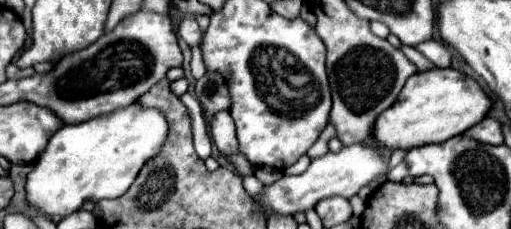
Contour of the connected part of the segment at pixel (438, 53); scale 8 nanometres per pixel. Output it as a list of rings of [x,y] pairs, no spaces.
[[[428,40],[418,46],[418,50],[432,62],[452,62],[450,46],[444,44],[442,40]]]

